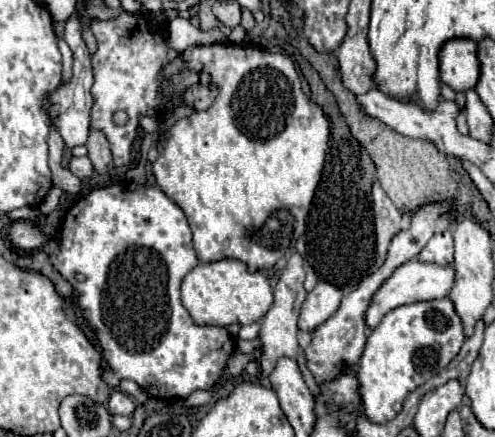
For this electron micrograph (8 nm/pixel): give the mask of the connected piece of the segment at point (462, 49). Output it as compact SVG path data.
M450 39L442 45L438 59L440 59L440 79L450 85L454 91L466 91L474 87L474 81L478 81L478 61L474 61L474 45L478 45L472 39Z

